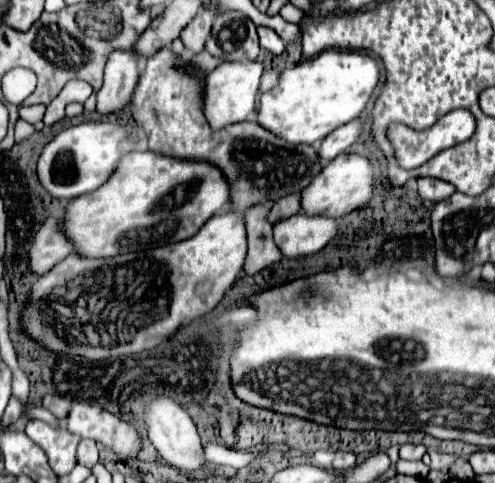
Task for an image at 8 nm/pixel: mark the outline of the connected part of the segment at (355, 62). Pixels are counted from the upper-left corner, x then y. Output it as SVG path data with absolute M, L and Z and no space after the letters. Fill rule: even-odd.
M324 50L318 56L286 68L278 84L260 96L258 124L292 144L316 144L338 126L360 116L376 84L378 64L374 58L350 50Z

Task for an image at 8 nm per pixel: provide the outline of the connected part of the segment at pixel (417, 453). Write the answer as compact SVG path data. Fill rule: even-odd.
M402 444L400 446L400 458L402 460L420 460L426 452L426 446L422 444Z

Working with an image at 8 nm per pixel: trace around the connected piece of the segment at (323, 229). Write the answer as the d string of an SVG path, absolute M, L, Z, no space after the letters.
M300 212L284 222L274 224L274 242L286 258L310 256L322 250L336 236L336 230L338 224L334 218L310 218Z

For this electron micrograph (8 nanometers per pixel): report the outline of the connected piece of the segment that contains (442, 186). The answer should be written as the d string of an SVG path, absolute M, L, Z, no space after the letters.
M420 178L418 180L418 192L422 196L422 200L428 200L428 202L440 202L444 198L450 198L452 192L456 192L456 186L448 184L448 182L442 182L438 178Z

